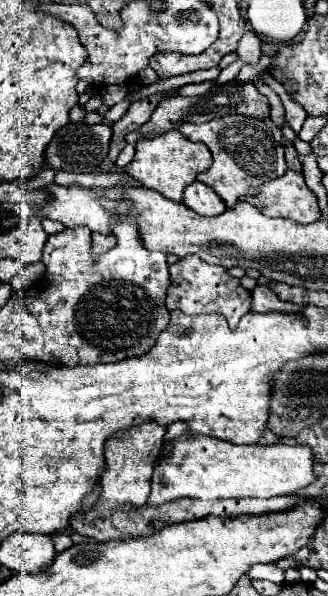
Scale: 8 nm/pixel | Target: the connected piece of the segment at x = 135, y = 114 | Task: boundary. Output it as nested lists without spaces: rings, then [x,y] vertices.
[[[171,91],[171,93],[157,93],[157,95],[151,95],[151,97],[145,97],[145,99],[141,99],[141,101],[131,103],[131,105],[129,105],[129,109],[127,109],[127,113],[125,113],[117,123],[113,123],[113,127],[111,127],[111,129],[113,129],[111,149],[109,149],[107,159],[101,163],[99,171],[109,173],[111,169],[115,169],[117,155],[119,155],[119,153],[121,153],[121,149],[127,145],[123,135],[127,135],[127,133],[131,133],[131,131],[139,129],[143,123],[147,123],[147,119],[151,117],[151,113],[153,113],[155,105],[157,105],[157,103],[161,101],[161,97],[165,97],[165,95],[175,95],[175,91]]]

